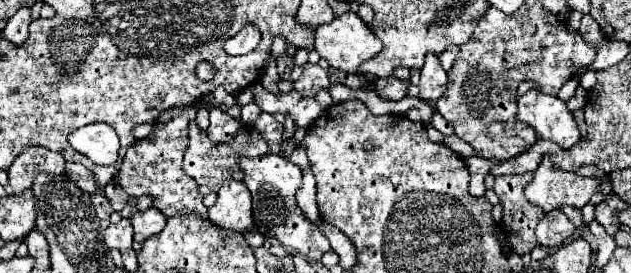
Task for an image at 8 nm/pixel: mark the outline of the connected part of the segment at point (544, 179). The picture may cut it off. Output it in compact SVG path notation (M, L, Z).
M542 157L532 181L524 189L524 195L530 203L542 207L548 213L560 205L582 209L598 191L598 187L600 185L596 177L580 177L572 171L556 169L548 157Z

